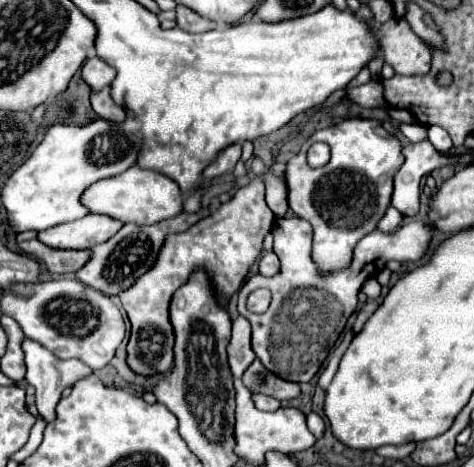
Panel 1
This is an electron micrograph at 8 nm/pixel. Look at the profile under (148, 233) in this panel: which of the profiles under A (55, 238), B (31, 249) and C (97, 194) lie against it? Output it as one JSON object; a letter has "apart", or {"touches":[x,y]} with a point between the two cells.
{"A":{"touches":[108,239]},"B":{"touches":[84,263]},"C":{"touches":[151,224]}}

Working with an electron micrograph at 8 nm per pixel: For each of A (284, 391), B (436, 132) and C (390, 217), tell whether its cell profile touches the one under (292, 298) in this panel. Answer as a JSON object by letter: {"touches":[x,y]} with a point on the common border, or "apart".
{"A":{"touches":[274,373]},"B":"apart","C":{"touches":[389,232]}}

